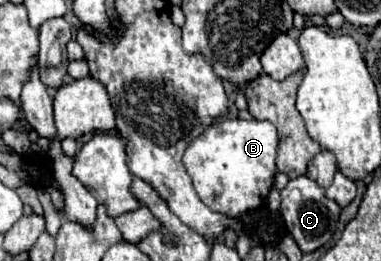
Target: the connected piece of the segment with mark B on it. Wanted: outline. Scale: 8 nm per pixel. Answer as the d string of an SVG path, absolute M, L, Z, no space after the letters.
M225 119L211 125L203 137L197 137L183 155L183 165L193 179L199 199L213 211L237 217L265 203L273 177L277 173L277 129L269 121Z

